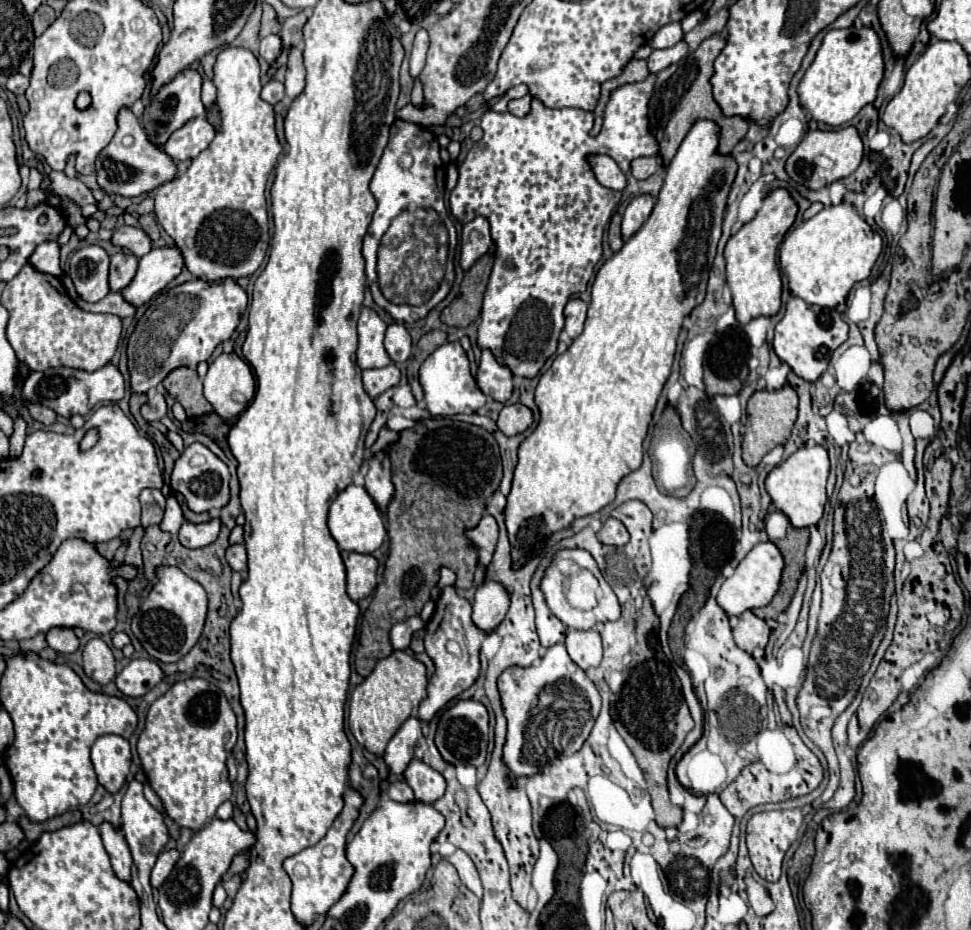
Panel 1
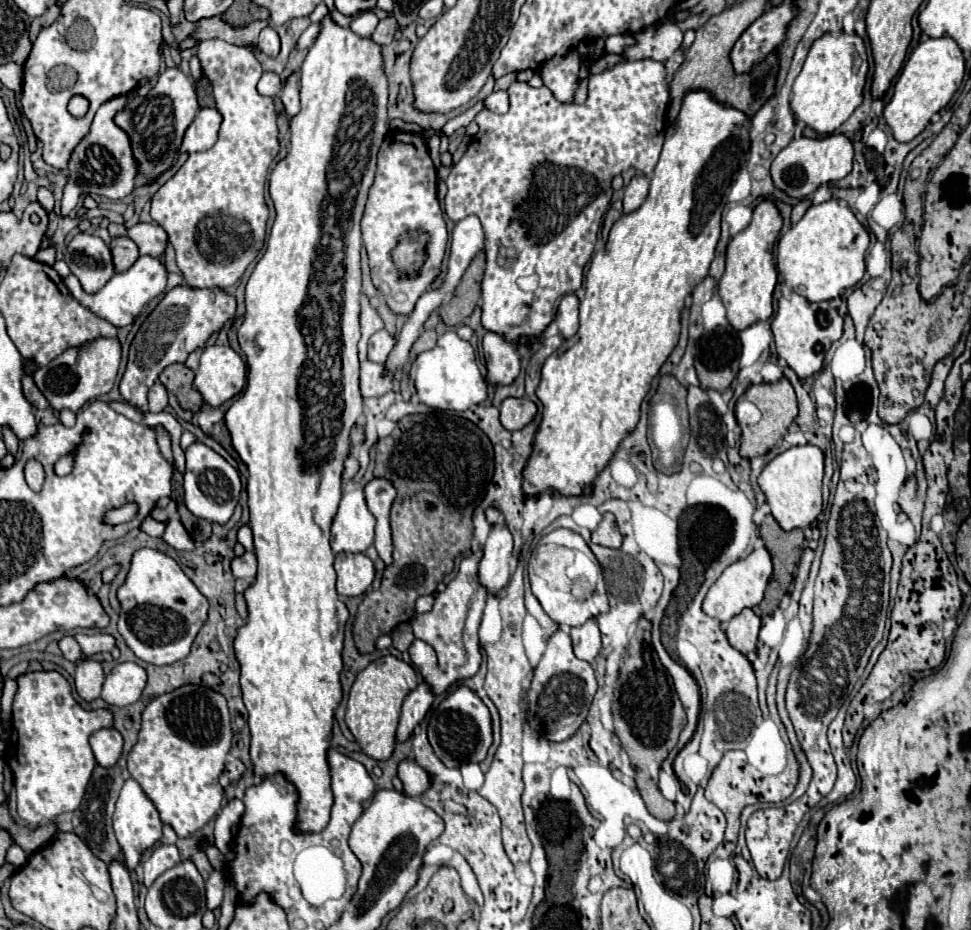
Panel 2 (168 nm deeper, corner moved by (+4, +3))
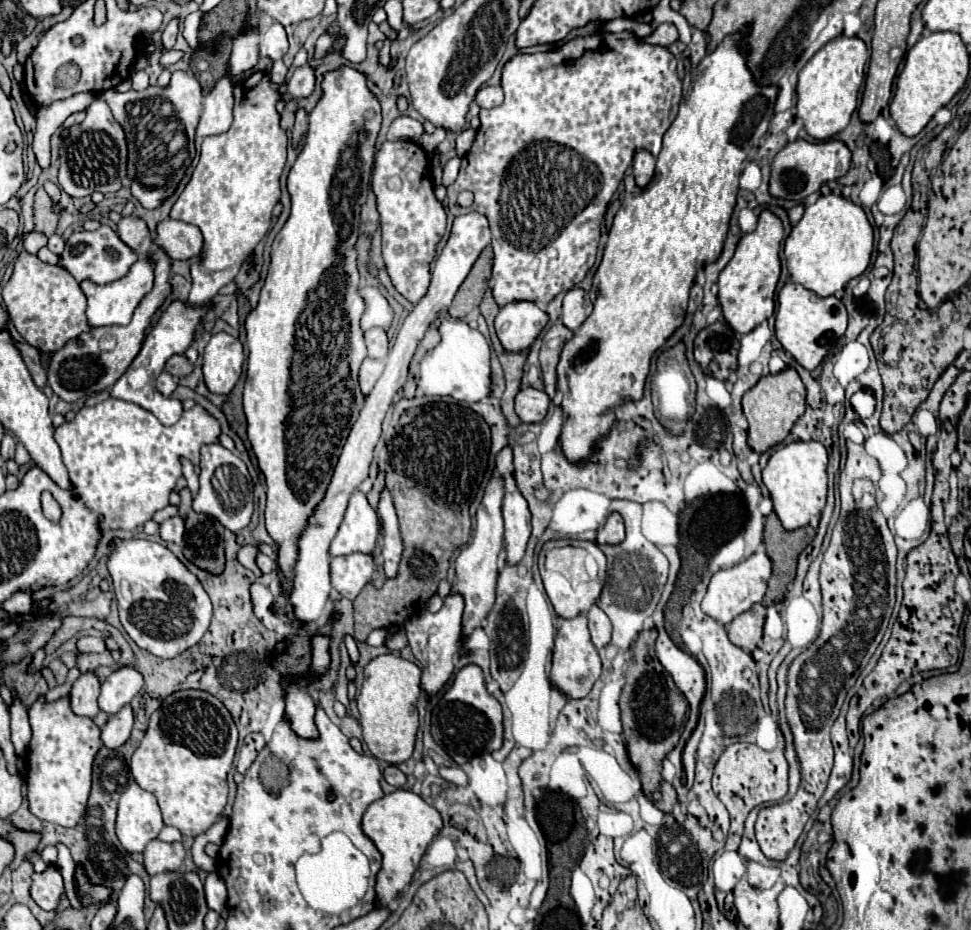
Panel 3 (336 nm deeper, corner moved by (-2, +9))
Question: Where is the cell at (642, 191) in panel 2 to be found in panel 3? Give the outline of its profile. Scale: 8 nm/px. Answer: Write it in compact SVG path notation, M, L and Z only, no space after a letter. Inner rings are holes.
M638 149L634 153L634 163L632 163L632 173L636 179L638 187L646 187L650 183L650 179L654 177L654 167L656 167L656 159L650 151L646 149Z

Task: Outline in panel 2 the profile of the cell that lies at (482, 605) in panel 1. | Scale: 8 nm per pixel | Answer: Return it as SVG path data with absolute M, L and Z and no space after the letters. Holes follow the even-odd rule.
M492 525L478 567L480 585L484 585L490 595L500 595L500 591L510 583L510 561L512 535L506 525Z

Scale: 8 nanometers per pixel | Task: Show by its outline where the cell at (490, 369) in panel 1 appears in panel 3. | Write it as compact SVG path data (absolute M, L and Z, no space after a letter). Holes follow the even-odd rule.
M512 301L496 317L496 331L508 351L528 349L548 323L548 313L534 301Z

